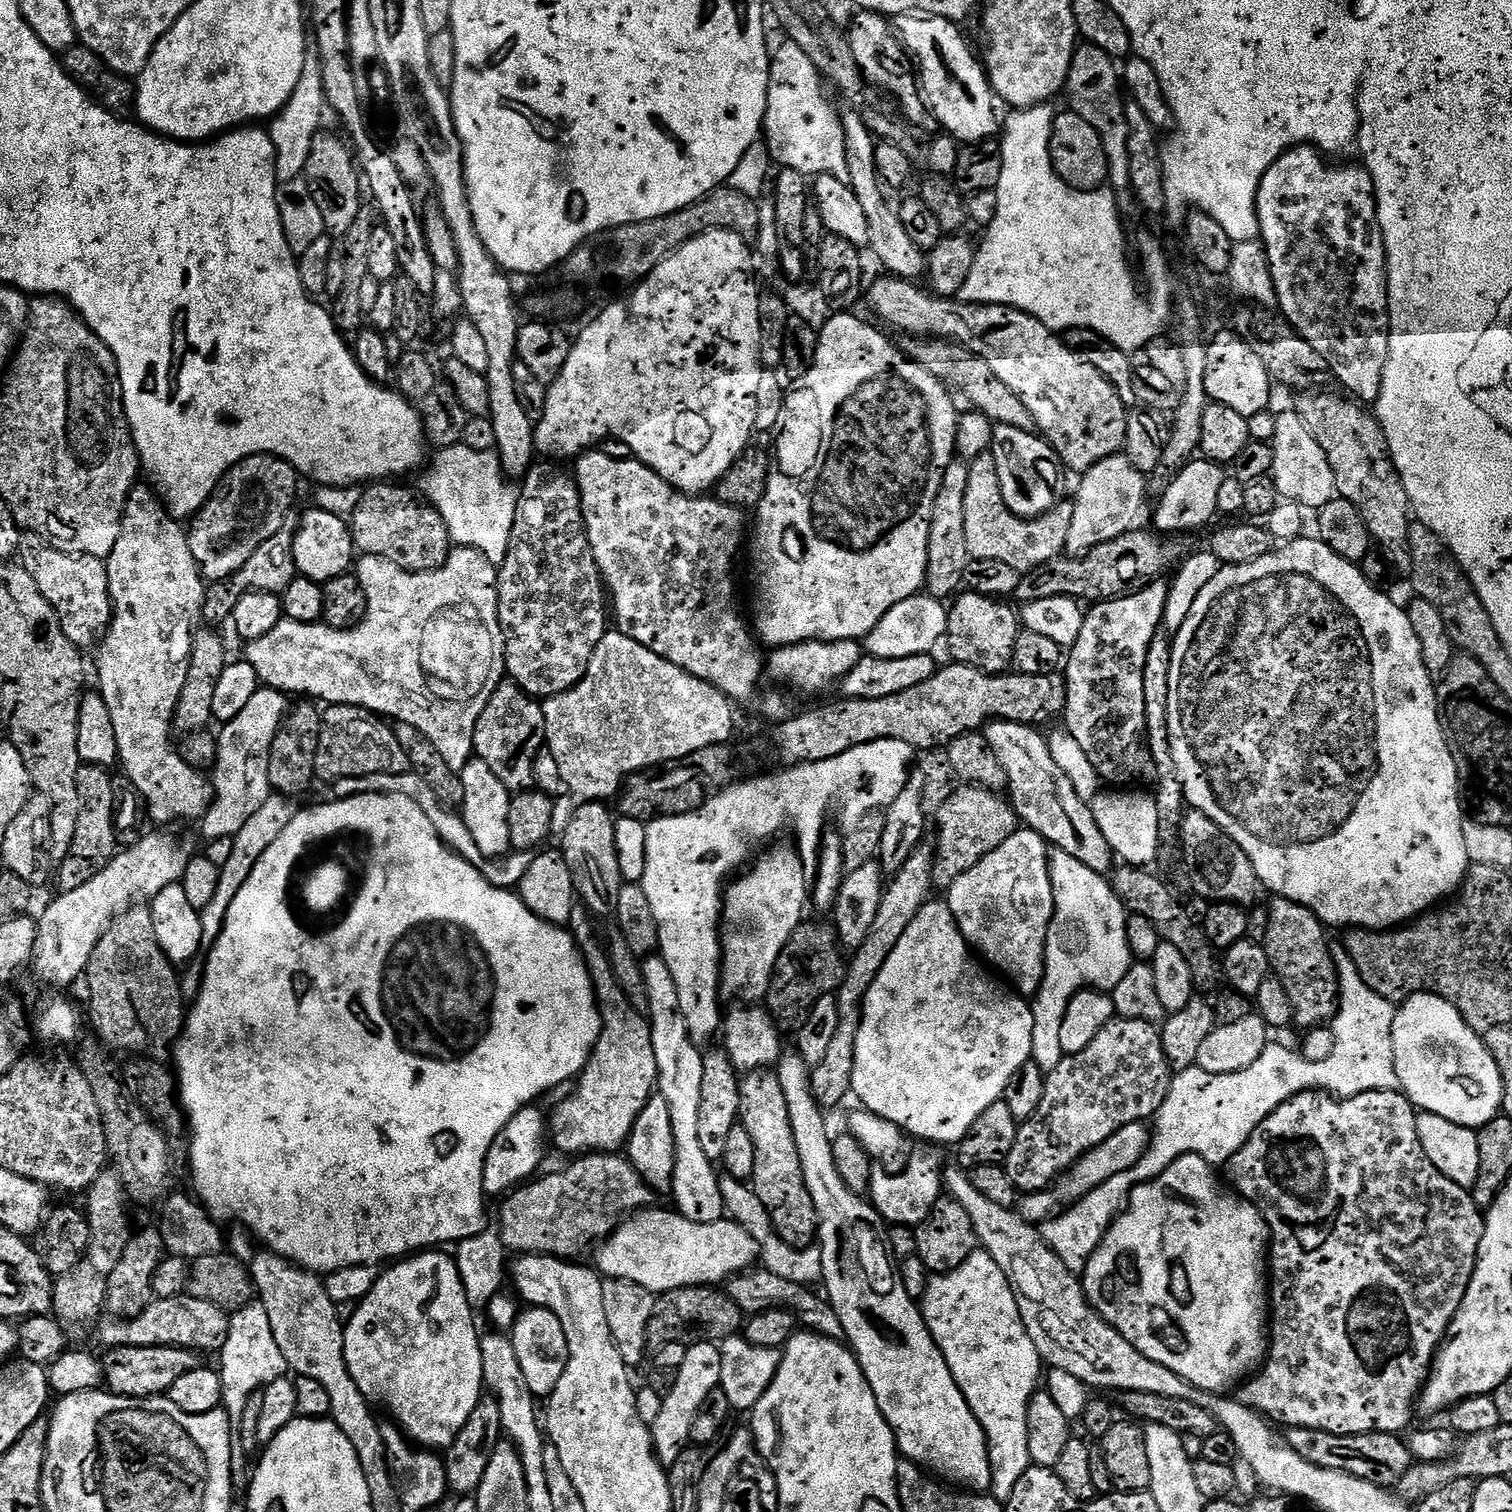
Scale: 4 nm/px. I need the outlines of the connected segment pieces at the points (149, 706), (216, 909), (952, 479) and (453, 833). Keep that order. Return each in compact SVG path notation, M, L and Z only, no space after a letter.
M137 486L128 495L128 501L124 507L124 517L120 523L118 542L114 542L114 550L106 557L106 563L108 565L108 590L112 599L112 623L108 625L107 632L104 633L102 639L99 641L98 647L95 649L95 652L97 651L96 676L100 679L100 685L98 685L100 697L104 699L106 706L110 706L110 718L114 721L114 738L118 738L119 763L121 765L125 764L124 772L128 775L129 782L133 784L129 785L131 785L137 797L142 801L143 807L146 809L146 816L149 816L156 823L153 825L168 826L164 824L172 824L175 820L184 820L187 816L192 820L199 821L207 814L208 807L212 804L212 797L214 795L214 788L210 783L209 777L207 780L204 777L207 775L201 769L190 766L185 760L181 760L179 751L174 747L174 740L172 744L171 738L168 737L170 734L173 735L178 698L182 696L182 686L186 684L190 650L192 649L192 637L202 620L206 581L200 574L200 567L194 562L194 556L190 554L188 533L185 525L181 521L175 520L168 513L167 507L159 495L151 487L148 488Z
M269 794L266 802L255 812L253 817L246 821L246 826L238 830L238 834L233 836L233 850L230 859L225 865L220 866L220 877L218 878L218 891L214 894L214 899L209 905L200 909L200 921L202 922L202 946L201 953L207 954L216 945L216 939L222 934L226 914L230 914L230 902L234 902L234 897L238 895L238 890L246 886L246 878L250 878L250 873L254 871L254 866L258 866L258 858L270 850L271 844L276 841L278 834L290 826L290 822L296 817L297 809L291 808L289 801L279 794Z
M959 458L953 459L952 464L946 466L942 474L942 486L938 486L938 498L934 498L924 588L927 595L943 602L955 597L961 591L964 571L970 559L966 550L966 486L969 479L968 464Z
M411 774L403 776L363 776L353 780L337 780L334 788L336 788L335 795L340 798L354 796L362 792L393 792L418 802L418 806L422 806L426 818L430 818L430 822L434 822L434 830L438 830L438 834L445 844L466 862L470 862L470 866L474 866L474 870L478 870L478 874L482 874L486 878L486 882L490 882L490 886L495 888L519 889L522 877L525 876L526 870L530 870L530 862L534 862L537 855L536 852L513 851L509 855L493 858L482 854L482 850L478 850L478 846L474 843L474 838L470 834L470 829L466 826L463 815L459 811L446 807L442 802L438 802L434 790L430 790L430 786L426 786L426 782L422 782L422 778Z

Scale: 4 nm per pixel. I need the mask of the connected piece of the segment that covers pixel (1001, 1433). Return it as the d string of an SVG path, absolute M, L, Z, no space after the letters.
M978 1250L970 1254L970 1258L966 1258L966 1262L954 1271L933 1275L928 1281L928 1288L922 1299L926 1326L934 1342L942 1350L954 1382L958 1382L970 1410L974 1410L974 1418L978 1418L978 1422L984 1427L992 1466L990 1492L1001 1502L1008 1501L1010 1494L1014 1494L1018 1478L1022 1478L1022 1474L1026 1474L1026 1470L1032 1464L1028 1407L1032 1402L1032 1396L1042 1384L1042 1361L1022 1322L1016 1298L1016 1291L1012 1289L1012 1282L1004 1267L994 1262L994 1258L988 1252Z

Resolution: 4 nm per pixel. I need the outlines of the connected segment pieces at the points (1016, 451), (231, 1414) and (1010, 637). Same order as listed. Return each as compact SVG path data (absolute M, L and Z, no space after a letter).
M997 424L992 429L990 451L998 466L1002 498L1006 498L1006 506L1010 511L1027 520L1035 520L1036 517L1045 516L1050 509L1057 507L1056 495L1064 484L1066 469L1047 440L1036 432L1018 430L1018 426Z
M253 1300L246 1307L233 1313L229 1320L231 1326L227 1332L227 1340L218 1356L218 1371L223 1386L221 1405L232 1425L239 1426L254 1393L268 1387L274 1381L283 1379L290 1369L282 1350L278 1347L278 1342L274 1339L270 1318L263 1303Z
M961 591L951 601L948 611L946 645L953 661L974 666L995 676L1007 673L1012 668L1014 642L1022 631L1022 620L1011 608L1011 603L995 596L983 596L977 592Z

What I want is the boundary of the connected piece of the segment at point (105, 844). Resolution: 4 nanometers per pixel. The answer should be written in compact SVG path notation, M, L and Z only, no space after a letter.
M81 764L78 770L78 798L80 804L78 810L78 830L74 830L74 842L66 854L66 858L59 861L58 876L60 872L61 893L77 890L78 886L83 886L90 882L112 859L115 858L118 851L118 833L116 830L116 797L118 788L112 785L113 773L106 768L99 768L93 764Z

